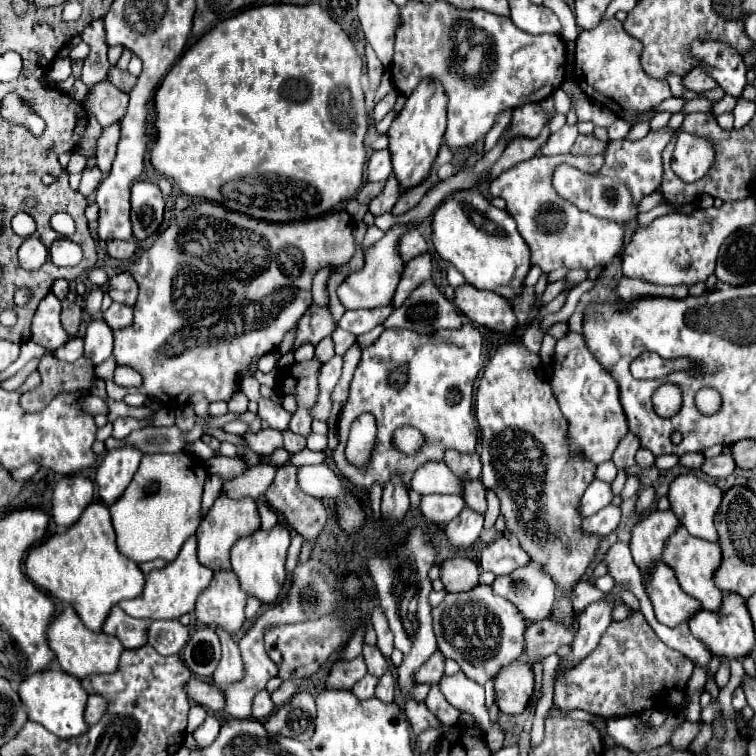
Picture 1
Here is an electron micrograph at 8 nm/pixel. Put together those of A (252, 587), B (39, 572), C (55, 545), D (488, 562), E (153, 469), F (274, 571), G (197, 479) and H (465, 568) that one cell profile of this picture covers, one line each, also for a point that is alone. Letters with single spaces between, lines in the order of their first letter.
A F
B C
D
E G
H

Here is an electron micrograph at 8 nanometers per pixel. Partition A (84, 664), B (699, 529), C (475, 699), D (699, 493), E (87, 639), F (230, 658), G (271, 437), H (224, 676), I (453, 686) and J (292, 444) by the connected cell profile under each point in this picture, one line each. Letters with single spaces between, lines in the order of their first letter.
A E
B D
C I
F H
G
J

